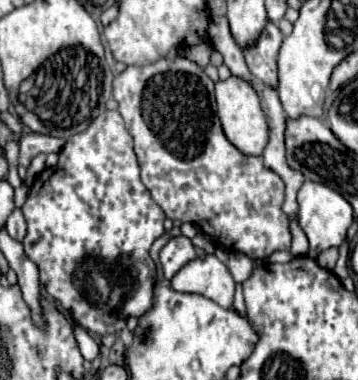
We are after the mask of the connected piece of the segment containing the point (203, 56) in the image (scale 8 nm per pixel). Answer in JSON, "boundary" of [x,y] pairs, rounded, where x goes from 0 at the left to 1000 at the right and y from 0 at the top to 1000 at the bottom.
{"boundary":[[[564,111],[553,121],[536,121],[536,126],[520,126],[520,153],[525,158],[542,158],[559,179],[575,179],[581,163],[587,163],[587,142],[592,142],[592,121],[581,111]]]}

